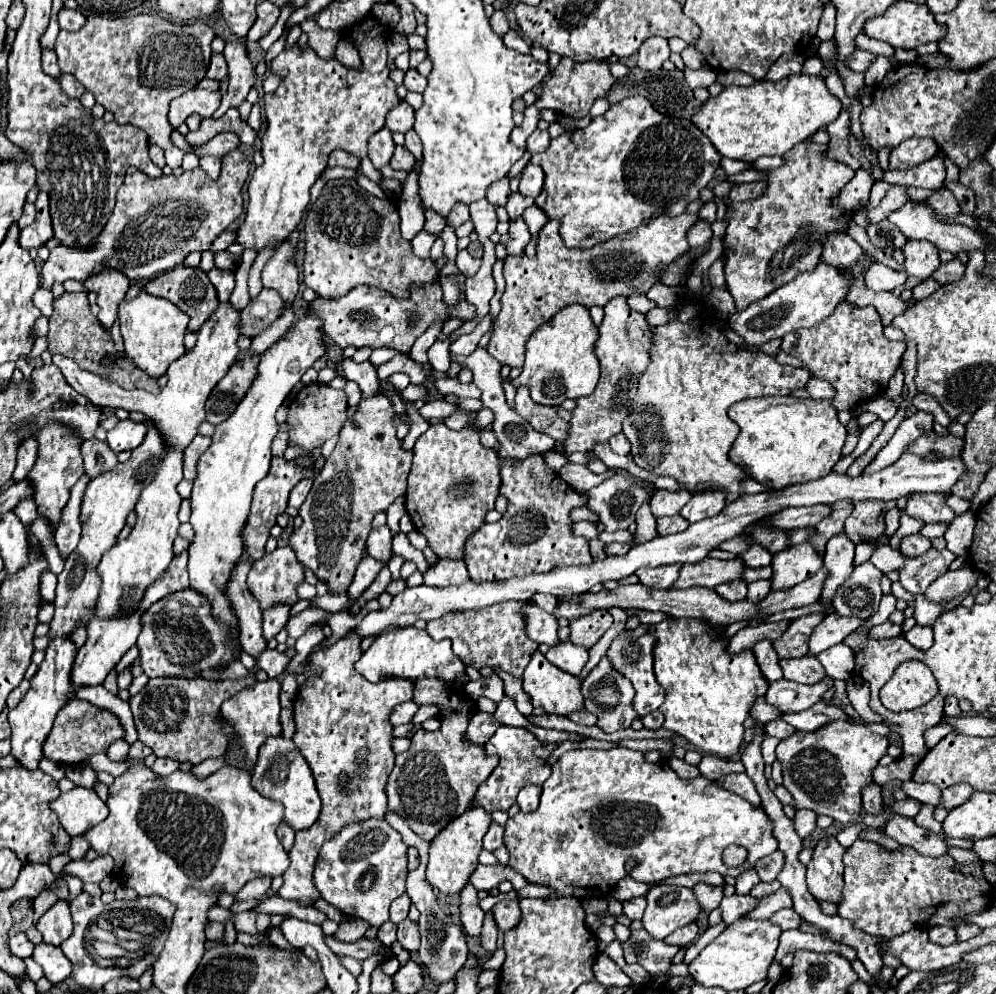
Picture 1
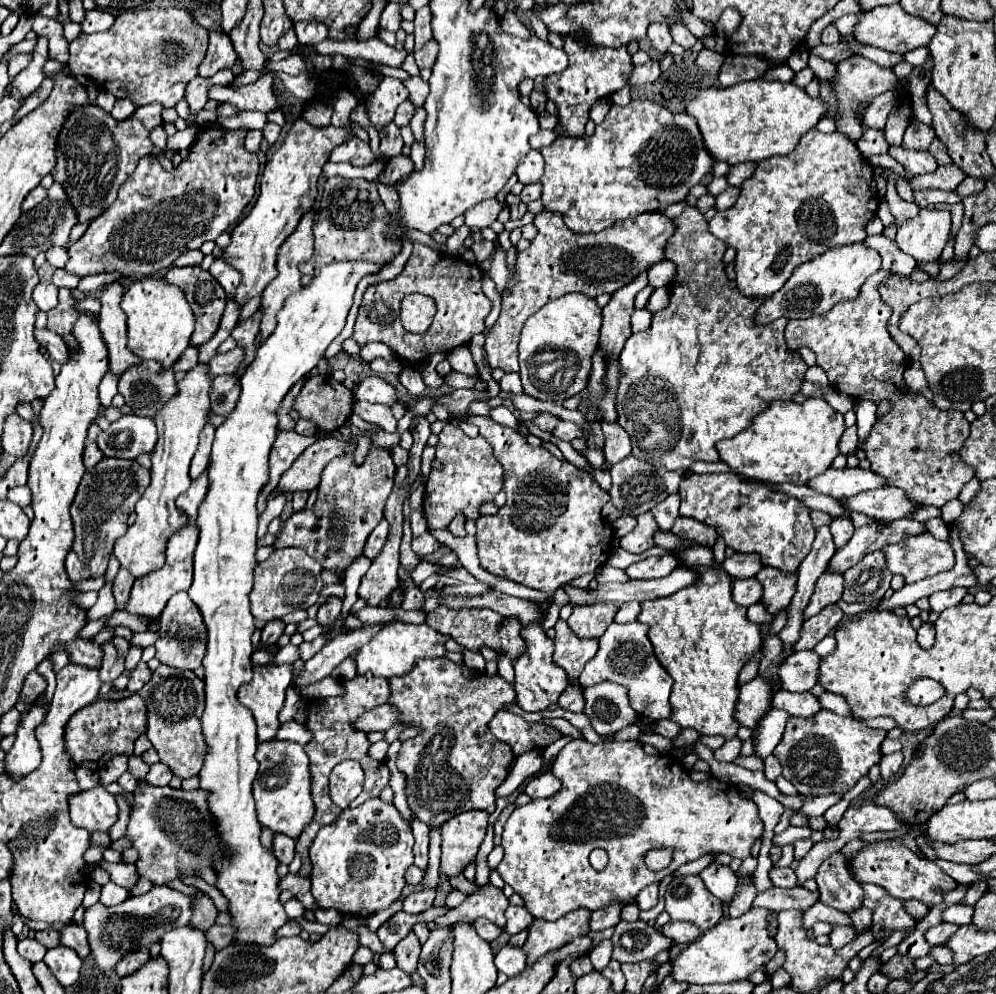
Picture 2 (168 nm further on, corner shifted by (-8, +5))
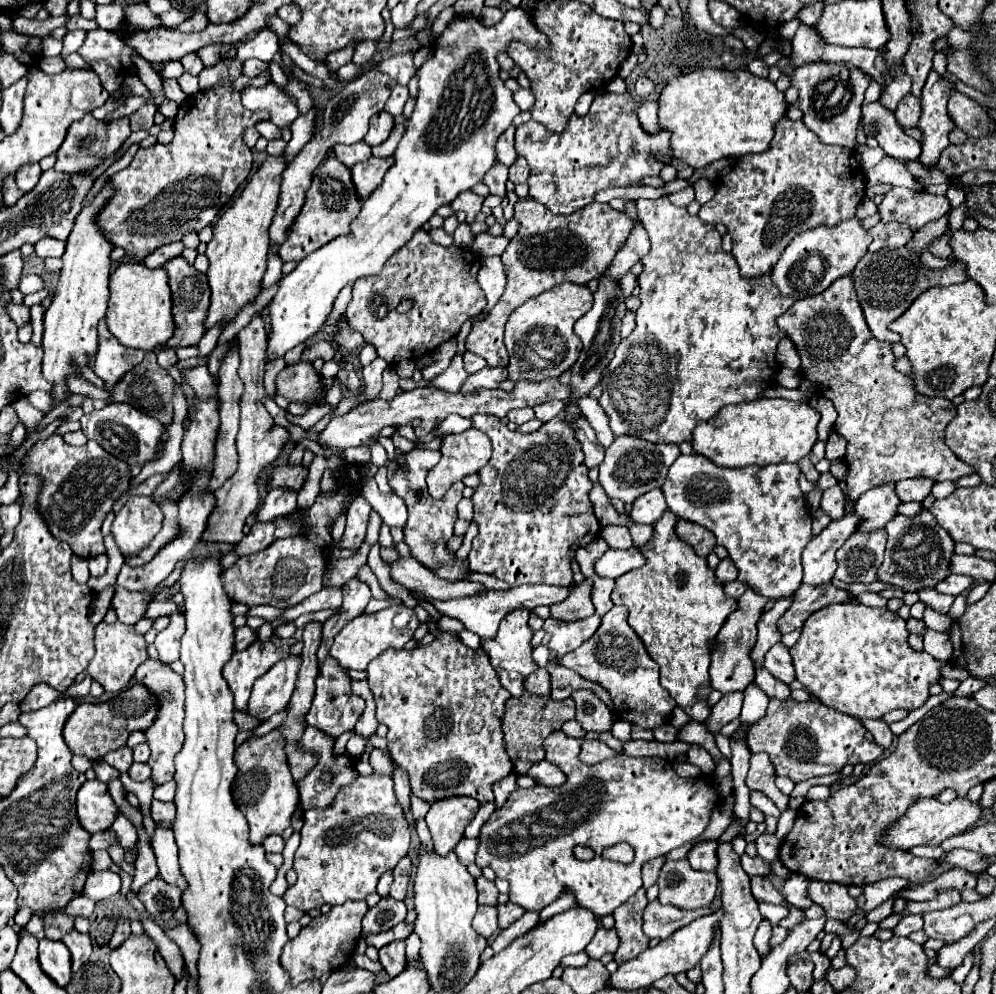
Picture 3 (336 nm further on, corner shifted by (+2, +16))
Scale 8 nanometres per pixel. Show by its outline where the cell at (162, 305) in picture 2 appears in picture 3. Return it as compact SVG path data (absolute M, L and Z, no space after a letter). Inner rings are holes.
M128 260L122 262L110 274L110 300L108 300L106 324L120 344L140 350L158 350L174 332L174 320L170 310L172 310L172 298L164 268L152 270L144 266L144 262Z

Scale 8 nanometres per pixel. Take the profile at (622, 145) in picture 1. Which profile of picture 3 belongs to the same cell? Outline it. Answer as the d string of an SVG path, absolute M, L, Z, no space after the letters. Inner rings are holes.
M628 92L598 96L586 116L572 114L564 132L552 134L530 120L516 128L516 152L530 166L530 196L554 214L572 214L594 200L598 190L612 186L638 186L644 176L658 176L662 162L650 160L648 152L670 154L670 132L646 134L638 122L636 102Z

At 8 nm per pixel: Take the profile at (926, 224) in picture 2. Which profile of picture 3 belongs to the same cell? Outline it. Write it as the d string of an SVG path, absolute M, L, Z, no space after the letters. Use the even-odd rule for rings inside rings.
M892 186L880 204L882 220L906 222L910 228L918 230L930 220L936 220L950 212L950 200L946 196L936 196L928 192L912 192L910 188Z

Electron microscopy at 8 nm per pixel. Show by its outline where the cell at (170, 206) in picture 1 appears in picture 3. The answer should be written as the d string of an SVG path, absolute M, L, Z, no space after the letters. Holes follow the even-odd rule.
M228 80L188 96L174 118L172 142L140 148L132 164L112 176L116 194L98 214L98 224L114 246L126 250L126 256L142 260L156 248L210 226L248 178L252 150L244 144L242 134L246 128L270 120L270 114L246 110L240 96L242 90L232 88Z

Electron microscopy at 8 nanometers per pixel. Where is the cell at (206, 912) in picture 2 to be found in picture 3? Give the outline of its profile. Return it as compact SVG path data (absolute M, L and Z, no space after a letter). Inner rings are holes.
M156 824L156 830L150 838L152 850L156 854L156 864L158 864L158 876L166 880L168 884L176 884L178 888L184 890L184 876L180 874L178 866L178 848L174 842L174 834L170 828L164 828L162 824Z

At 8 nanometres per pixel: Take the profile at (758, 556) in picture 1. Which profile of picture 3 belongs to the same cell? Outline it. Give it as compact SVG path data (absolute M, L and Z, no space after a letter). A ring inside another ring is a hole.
M724 558L724 560L718 564L718 568L716 568L716 582L724 586L724 584L736 580L736 576L738 576L738 570L734 568L732 560L730 560L730 558Z

